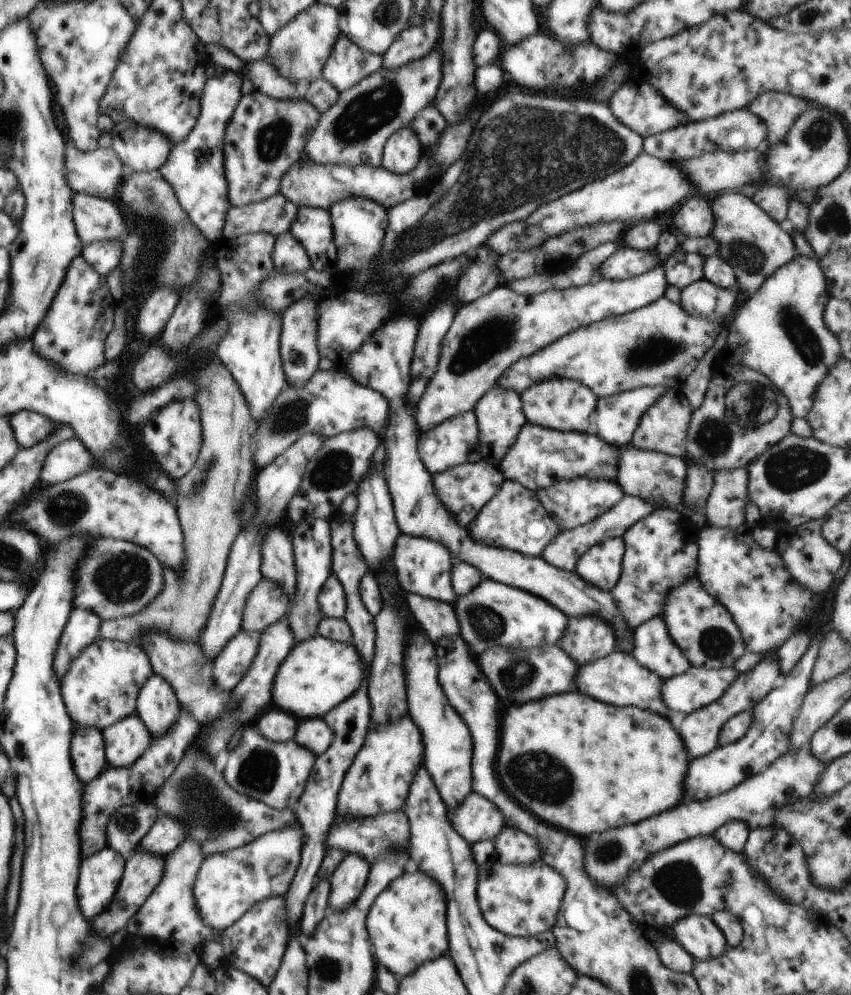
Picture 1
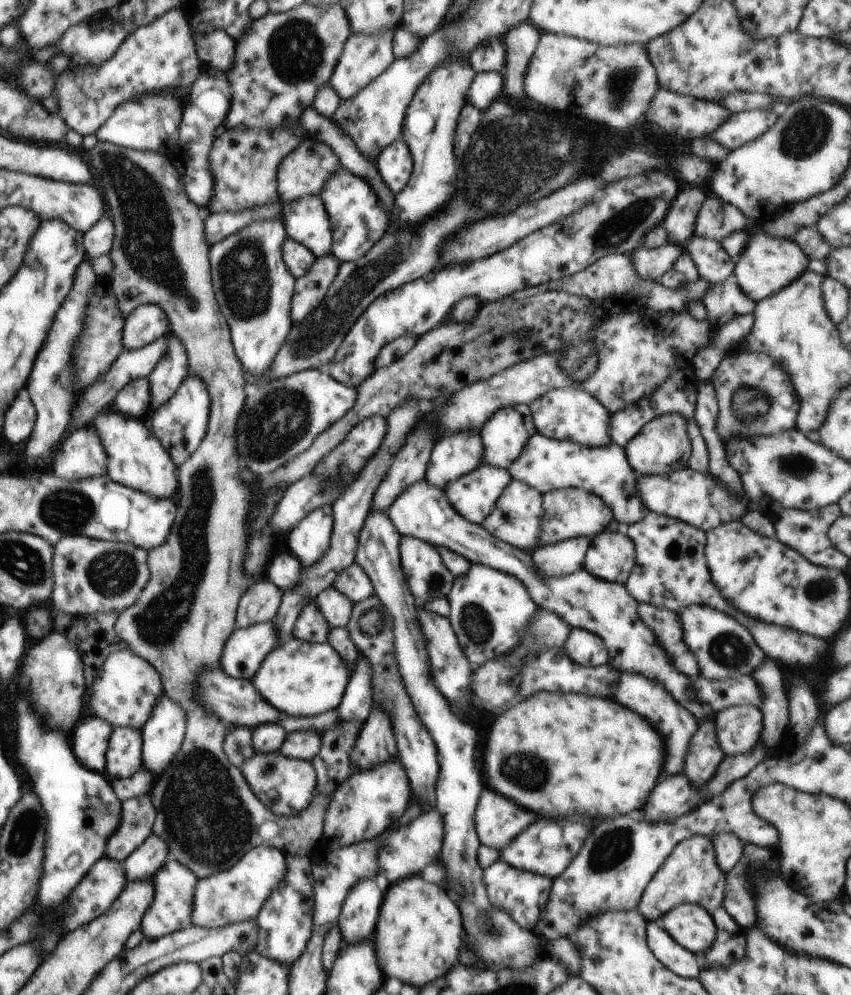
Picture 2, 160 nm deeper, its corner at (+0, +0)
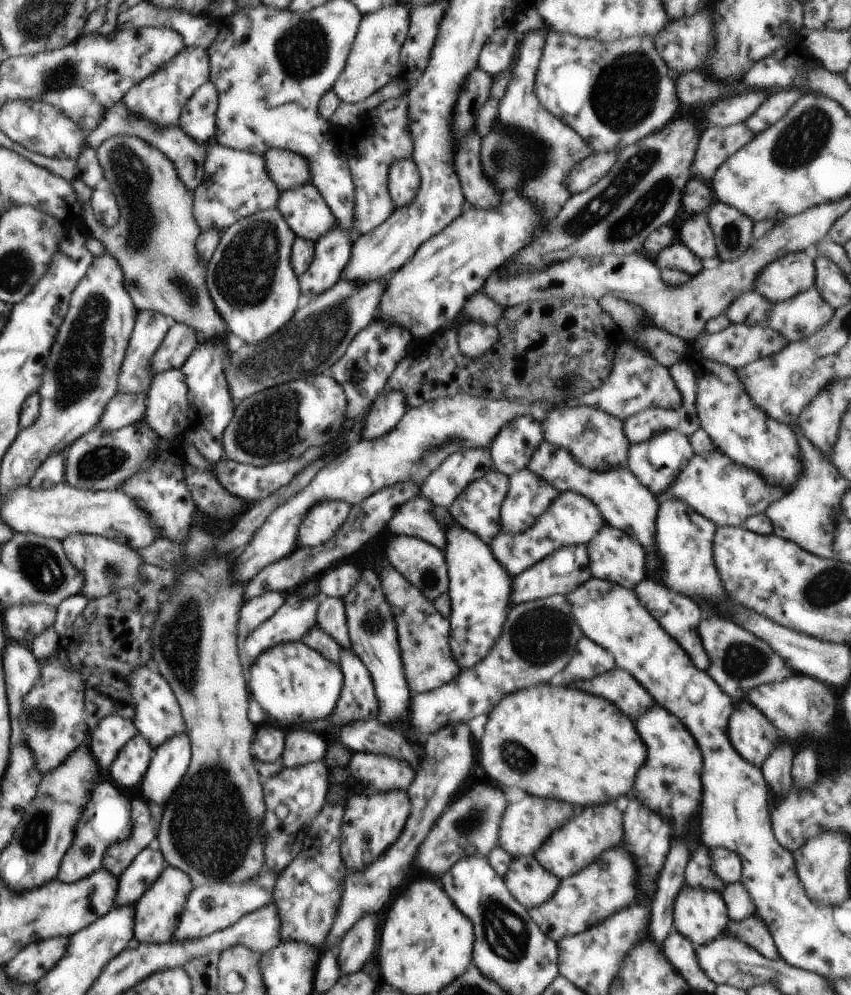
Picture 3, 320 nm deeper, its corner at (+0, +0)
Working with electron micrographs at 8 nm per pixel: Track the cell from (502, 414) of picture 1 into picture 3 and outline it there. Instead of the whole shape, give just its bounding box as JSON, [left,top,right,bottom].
[488,416,546,476]

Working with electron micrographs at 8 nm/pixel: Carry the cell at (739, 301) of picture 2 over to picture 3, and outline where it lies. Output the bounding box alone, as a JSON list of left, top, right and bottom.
[726,288,773,325]

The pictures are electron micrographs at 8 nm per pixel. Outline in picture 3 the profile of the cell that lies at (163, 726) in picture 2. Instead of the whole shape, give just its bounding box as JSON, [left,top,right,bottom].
[142,734,191,816]

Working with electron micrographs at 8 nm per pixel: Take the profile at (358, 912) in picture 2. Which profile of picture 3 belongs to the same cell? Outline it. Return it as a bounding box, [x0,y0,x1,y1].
[336,915,376,976]

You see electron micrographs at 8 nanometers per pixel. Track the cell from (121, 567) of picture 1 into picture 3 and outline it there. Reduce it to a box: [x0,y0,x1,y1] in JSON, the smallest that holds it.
[61,534,144,600]

